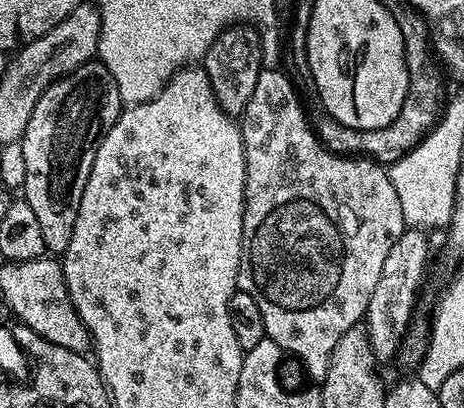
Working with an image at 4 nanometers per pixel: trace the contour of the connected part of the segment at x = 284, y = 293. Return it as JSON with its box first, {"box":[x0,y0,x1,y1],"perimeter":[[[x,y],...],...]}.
{"box":[238,68,408,383],"perimeter":[[[263,68],[252,99],[248,99],[246,109],[240,114],[246,160],[246,206],[238,289],[256,301],[266,337],[277,343],[283,354],[298,357],[314,380],[311,382],[320,383],[328,375],[328,363],[340,339],[365,318],[384,259],[408,226],[389,172],[377,161],[327,149],[314,132],[308,113],[306,118],[302,110],[304,101],[295,82],[283,73]]]}

